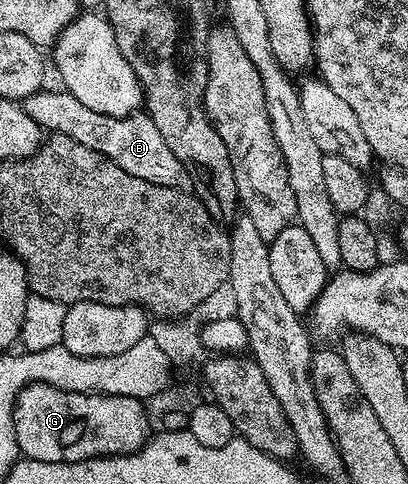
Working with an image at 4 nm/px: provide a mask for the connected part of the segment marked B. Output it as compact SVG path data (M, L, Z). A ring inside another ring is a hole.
M44 87L21 103L25 115L29 115L40 129L51 135L60 133L69 139L77 139L77 143L85 143L85 147L93 147L93 151L113 159L121 171L129 171L129 175L137 175L137 179L145 179L145 183L192 192L189 171L185 171L181 159L169 151L161 131L157 131L157 123L153 123L146 112L136 111L129 117L101 115L101 111L85 107L85 103L80 103L72 93L56 89Z

